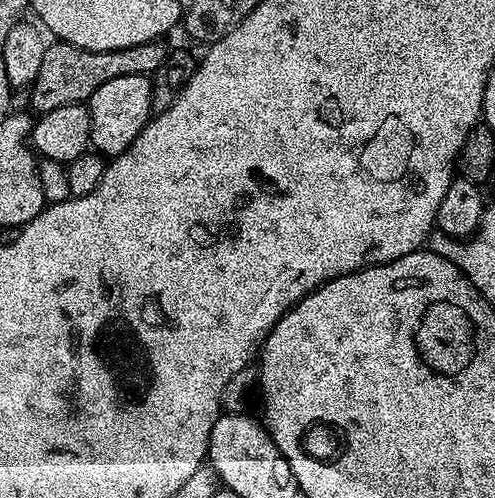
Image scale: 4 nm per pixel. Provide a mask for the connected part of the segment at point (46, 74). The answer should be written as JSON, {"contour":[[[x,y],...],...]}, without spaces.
{"contour":[[[162,40],[150,41],[137,47],[114,49],[113,51],[85,51],[81,47],[73,47],[62,43],[48,44],[41,62],[37,77],[29,86],[31,93],[30,108],[42,115],[57,107],[81,105],[90,102],[93,91],[101,87],[101,83],[109,83],[109,79],[117,79],[117,75],[145,75],[150,77],[165,63],[169,52]]]}

